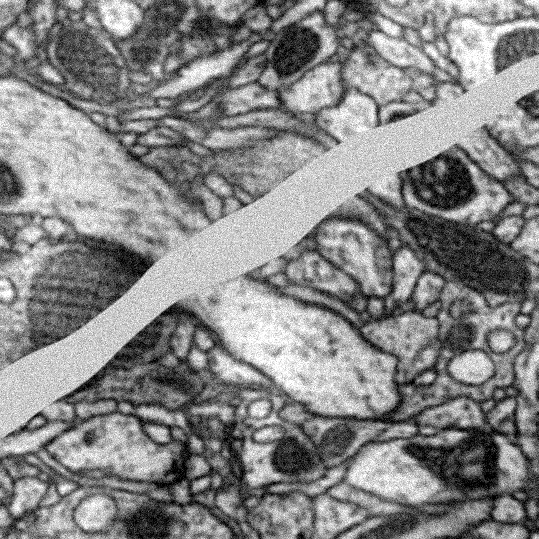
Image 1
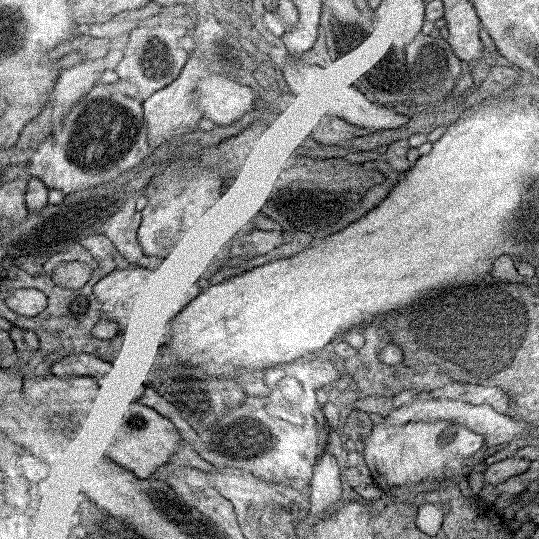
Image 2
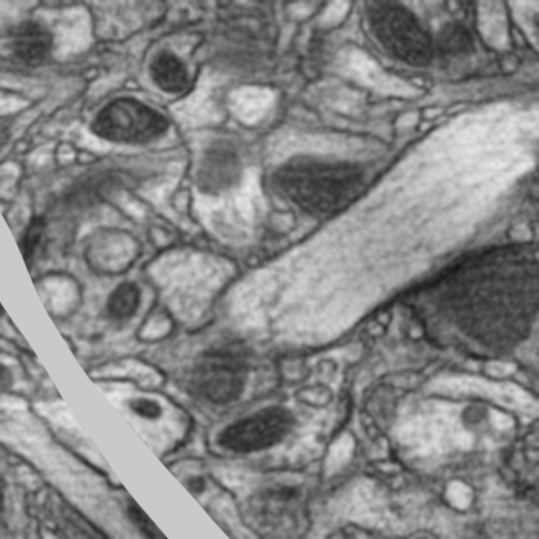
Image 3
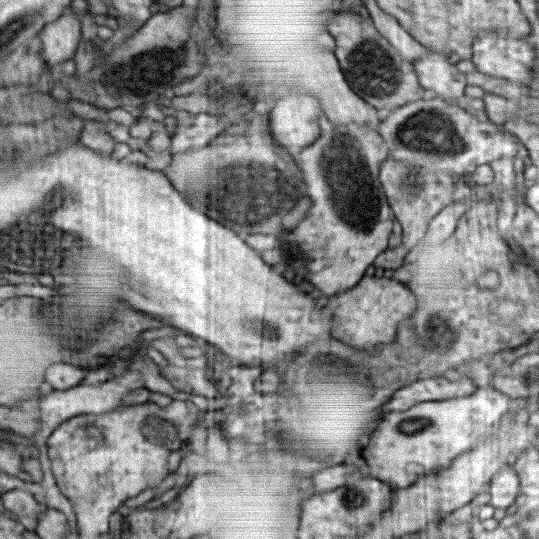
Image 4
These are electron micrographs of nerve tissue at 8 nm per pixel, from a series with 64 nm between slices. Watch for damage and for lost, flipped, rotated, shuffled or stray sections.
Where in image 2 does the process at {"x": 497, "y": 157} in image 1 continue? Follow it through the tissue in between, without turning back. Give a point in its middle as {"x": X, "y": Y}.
{"x": 82, "y": 78}

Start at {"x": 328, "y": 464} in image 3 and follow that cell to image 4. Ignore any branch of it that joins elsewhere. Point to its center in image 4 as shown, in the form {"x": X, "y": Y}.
{"x": 216, "y": 451}

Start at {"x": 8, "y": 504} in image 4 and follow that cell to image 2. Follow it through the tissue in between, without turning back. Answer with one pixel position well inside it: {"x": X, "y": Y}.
{"x": 516, "y": 486}

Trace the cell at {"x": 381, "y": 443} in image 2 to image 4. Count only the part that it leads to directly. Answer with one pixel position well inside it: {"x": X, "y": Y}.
{"x": 99, "y": 464}

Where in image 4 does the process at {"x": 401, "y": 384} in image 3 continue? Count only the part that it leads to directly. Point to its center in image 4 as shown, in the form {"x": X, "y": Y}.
{"x": 139, "y": 396}

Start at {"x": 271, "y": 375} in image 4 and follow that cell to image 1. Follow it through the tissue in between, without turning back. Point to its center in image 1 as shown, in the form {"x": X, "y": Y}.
{"x": 294, "y": 413}

